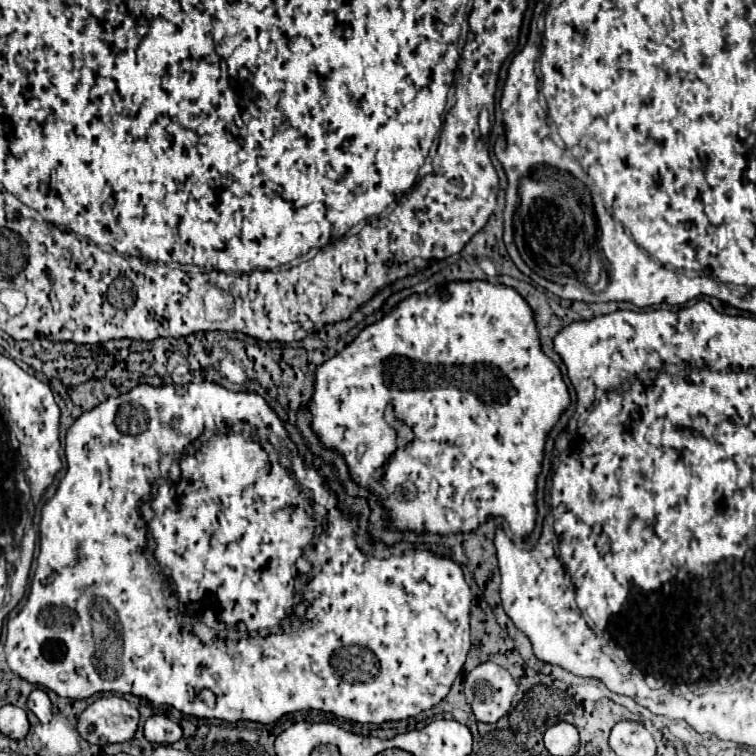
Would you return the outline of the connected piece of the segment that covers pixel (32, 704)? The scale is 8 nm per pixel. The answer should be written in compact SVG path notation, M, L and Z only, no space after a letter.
M35 689L35 691L29 695L27 707L37 715L37 719L39 719L41 723L51 721L51 717L53 717L53 713L51 713L51 701L49 701L49 697L47 697L47 693L45 693L43 689Z

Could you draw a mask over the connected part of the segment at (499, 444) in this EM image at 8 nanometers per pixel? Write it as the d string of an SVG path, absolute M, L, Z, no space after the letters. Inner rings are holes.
M469 281L469 283L449 283L447 285L447 299L439 295L411 295L409 299L401 301L391 315L383 317L379 323L369 325L349 347L345 347L341 353L337 353L333 359L325 361L317 371L315 371L315 395L309 401L309 409L313 413L313 431L317 437L323 441L323 445L337 449L349 469L355 481L361 481L361 475L365 475L365 461L371 461L375 449L383 449L383 487L387 497L383 499L383 505L391 513L391 521L397 529L425 529L429 533L455 533L455 531L475 531L475 527L485 521L487 517L501 515L513 533L517 535L527 535L535 527L535 489L537 489L537 475L541 471L543 463L543 447L545 447L545 437L547 431L557 423L559 415L569 407L569 393L563 383L559 367L541 351L539 345L539 333L533 321L533 311L525 303L525 299L511 287L505 285L491 285L487 281ZM393 405L393 413L397 419L405 421L405 425L411 427L411 441L405 445L399 445L399 433L385 421L385 409ZM499 481L509 481L505 487L507 491L499 491Z

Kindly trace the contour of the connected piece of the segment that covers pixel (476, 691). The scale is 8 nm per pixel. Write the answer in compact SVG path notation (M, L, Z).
M493 661L477 665L465 677L465 695L473 707L473 715L483 723L497 723L509 713L517 685L505 667Z

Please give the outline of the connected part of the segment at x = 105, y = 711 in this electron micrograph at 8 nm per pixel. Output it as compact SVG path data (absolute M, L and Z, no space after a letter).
M101 697L91 703L77 723L79 735L93 745L125 743L133 739L139 725L139 711L123 697Z

